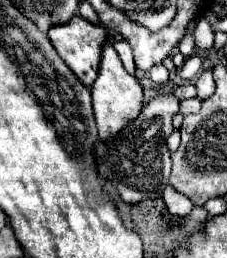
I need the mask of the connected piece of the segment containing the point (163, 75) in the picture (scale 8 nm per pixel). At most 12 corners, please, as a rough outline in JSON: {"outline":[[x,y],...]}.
{"outline":[[163,64],[151,70],[137,70],[139,80],[151,80],[153,84],[165,84],[169,70]]}

